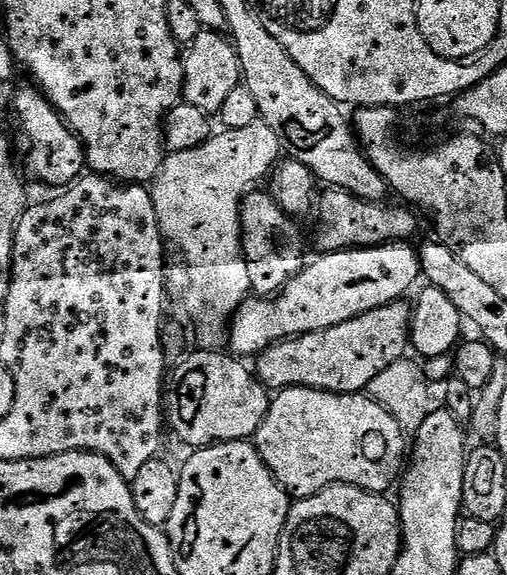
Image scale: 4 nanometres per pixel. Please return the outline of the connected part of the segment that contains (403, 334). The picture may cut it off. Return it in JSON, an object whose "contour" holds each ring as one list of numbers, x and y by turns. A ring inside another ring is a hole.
{"contour":[[399,299,384,307,376,307,348,323,328,327,324,331,305,333,299,337,289,337,287,341,278,341,272,347,257,354,256,376,267,390,283,389,319,389,329,393,360,393,369,390,370,384,385,368,403,360,407,356,410,344,410,318,412,305,409,300]]}

